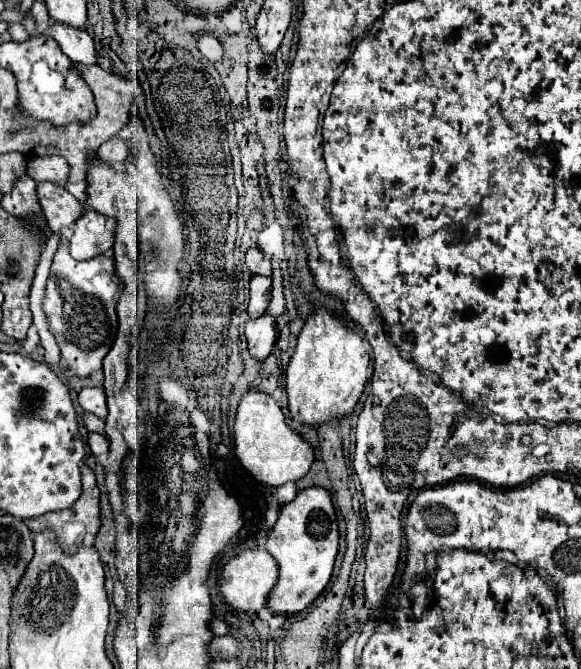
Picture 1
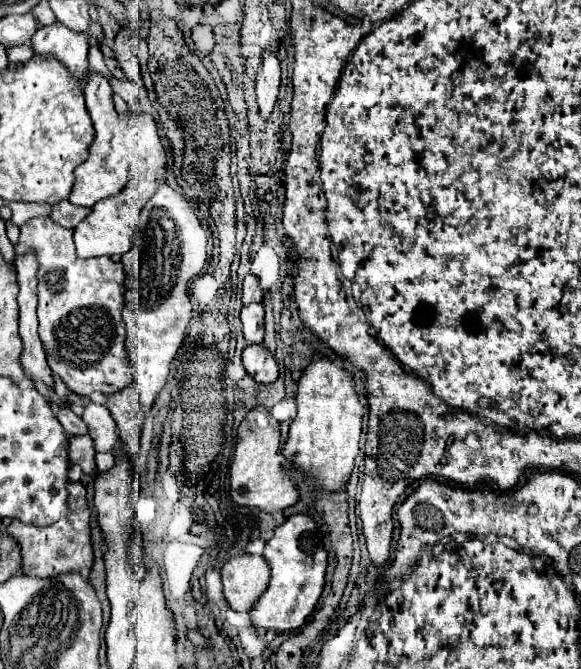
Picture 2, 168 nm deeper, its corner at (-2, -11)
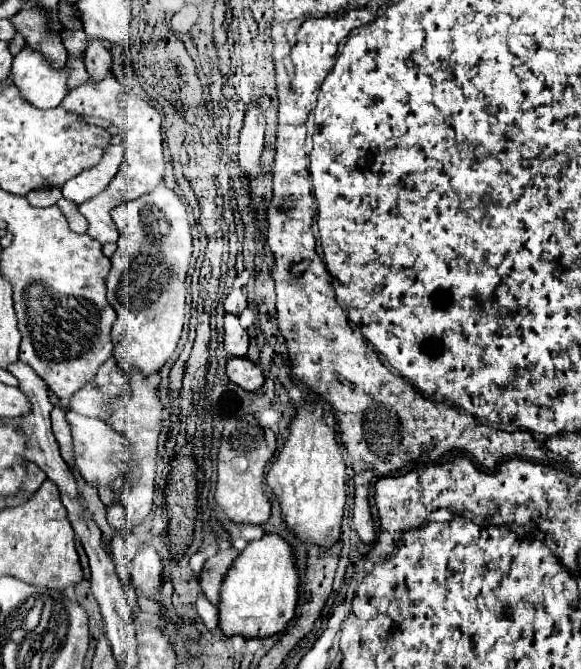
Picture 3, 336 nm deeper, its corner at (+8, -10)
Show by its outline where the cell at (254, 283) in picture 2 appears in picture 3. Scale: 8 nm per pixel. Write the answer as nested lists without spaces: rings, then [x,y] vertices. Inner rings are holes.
[[[233,289],[233,291],[227,295],[227,299],[225,299],[223,307],[225,307],[225,311],[227,311],[227,313],[239,315],[239,313],[241,313],[241,311],[247,307],[247,299],[245,299],[245,293],[243,293],[241,289]]]

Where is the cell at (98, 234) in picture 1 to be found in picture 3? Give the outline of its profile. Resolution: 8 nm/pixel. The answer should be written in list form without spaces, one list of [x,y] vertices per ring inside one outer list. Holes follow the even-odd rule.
[[[115,77],[103,79],[101,83],[97,83],[97,87],[81,85],[73,91],[69,91],[67,97],[61,101],[61,107],[69,109],[71,113],[79,113],[79,115],[99,115],[119,129],[121,147],[123,147],[123,161],[117,169],[117,175],[111,179],[111,183],[105,187],[103,193],[91,197],[83,205],[79,205],[79,213],[89,223],[87,233],[93,239],[97,239],[99,243],[115,243],[117,241],[117,227],[115,227],[109,211],[123,201],[137,199],[137,197],[153,191],[159,185],[159,181],[165,173],[163,157],[159,157],[159,159],[153,157],[153,155],[163,153],[163,147],[161,147],[161,115],[149,99],[123,91],[123,87],[117,83]]]

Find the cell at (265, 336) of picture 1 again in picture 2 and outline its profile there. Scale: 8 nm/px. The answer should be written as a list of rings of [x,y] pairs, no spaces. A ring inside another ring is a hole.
[[[249,344],[243,350],[243,366],[249,376],[261,384],[269,384],[279,376],[273,354],[267,350],[265,344]]]

